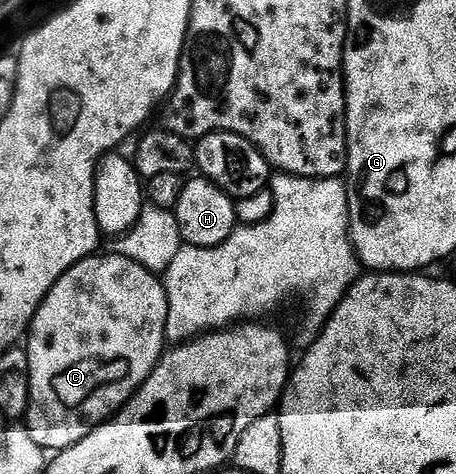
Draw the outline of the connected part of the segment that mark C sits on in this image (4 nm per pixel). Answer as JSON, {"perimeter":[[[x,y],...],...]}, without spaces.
{"perimeter":[[[95,253],[89,259],[81,259],[79,263],[72,265],[72,269],[65,271],[56,281],[56,285],[52,285],[52,289],[46,294],[42,304],[38,306],[38,312],[30,320],[28,328],[30,344],[25,344],[24,347],[30,362],[30,408],[26,411],[24,426],[30,432],[34,444],[50,453],[66,451],[84,437],[88,437],[94,428],[117,415],[138,394],[138,388],[154,372],[155,365],[168,347],[166,338],[168,297],[166,296],[165,282],[157,274],[145,268],[144,265],[130,260],[127,256],[115,253],[101,255]]]}

